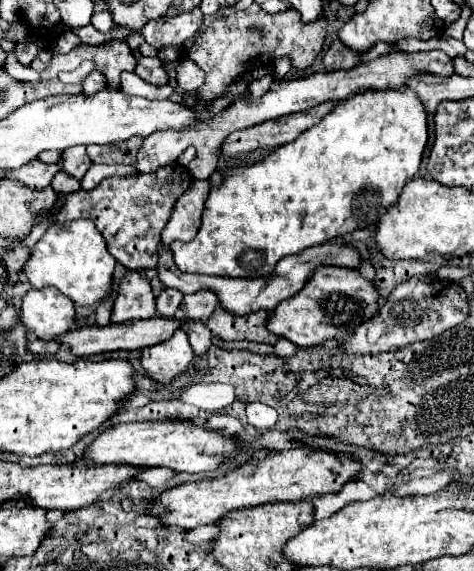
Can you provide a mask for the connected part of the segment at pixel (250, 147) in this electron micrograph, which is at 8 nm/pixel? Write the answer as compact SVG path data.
M327 101L327 103L315 105L309 111L283 115L283 117L277 117L277 119L263 121L263 123L259 123L255 127L235 131L221 145L223 155L225 157L241 157L241 155L251 153L251 151L255 151L259 147L275 149L279 145L291 143L293 139L299 137L299 133L307 131L309 127L319 123L327 113L331 113L333 107L335 107L335 103Z

